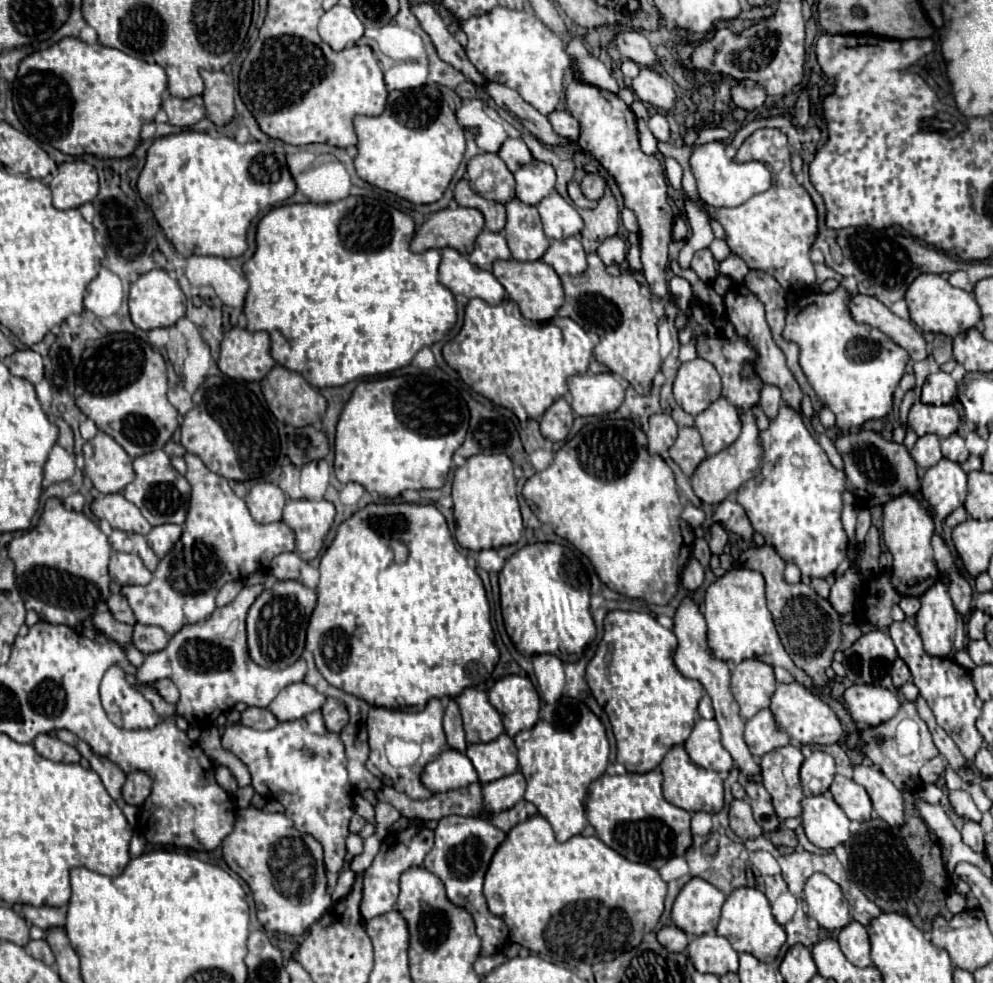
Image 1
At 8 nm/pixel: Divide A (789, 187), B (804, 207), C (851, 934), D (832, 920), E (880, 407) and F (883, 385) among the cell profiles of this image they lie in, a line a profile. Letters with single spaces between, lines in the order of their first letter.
A B
C
D
E F

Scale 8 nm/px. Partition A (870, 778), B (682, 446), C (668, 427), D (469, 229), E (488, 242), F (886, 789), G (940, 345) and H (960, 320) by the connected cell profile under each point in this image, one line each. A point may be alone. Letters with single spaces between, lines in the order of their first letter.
A F
B
C
D
E
G
H

